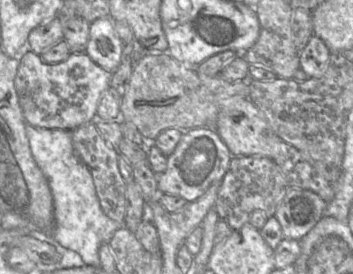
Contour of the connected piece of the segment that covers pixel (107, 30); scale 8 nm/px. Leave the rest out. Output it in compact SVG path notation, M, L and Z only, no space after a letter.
M99 18L90 24L89 32L85 54L98 66L113 73L122 62L124 45L115 33L113 20Z

